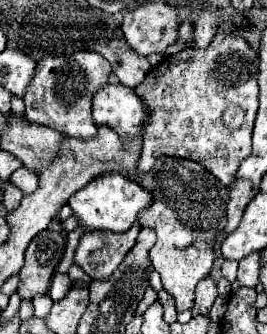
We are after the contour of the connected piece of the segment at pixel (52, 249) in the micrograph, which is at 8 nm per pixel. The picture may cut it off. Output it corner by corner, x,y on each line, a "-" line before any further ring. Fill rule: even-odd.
41,231
37,233
27,251
25,251
25,265
19,273
19,295
21,299
33,299
39,293
45,293
51,285
51,277
63,259
65,251
65,235
55,231

